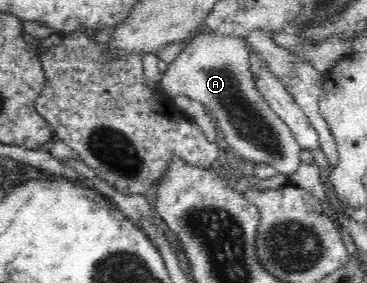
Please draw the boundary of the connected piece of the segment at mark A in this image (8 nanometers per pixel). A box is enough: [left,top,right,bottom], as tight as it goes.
[161,29,302,175]

